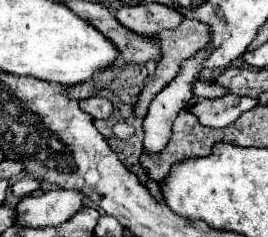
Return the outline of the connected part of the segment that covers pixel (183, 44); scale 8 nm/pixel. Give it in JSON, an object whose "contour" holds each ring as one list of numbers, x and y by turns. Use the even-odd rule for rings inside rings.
{"contour":[[185,18,179,28,161,32,159,40,163,48,163,60,157,64,155,76,145,78,139,100,133,106,133,114,137,118,145,118,151,100,175,78,181,62,209,44,209,26]]}

